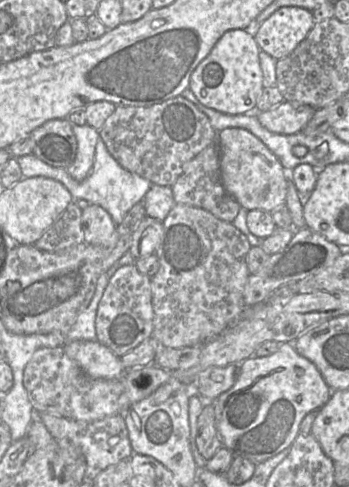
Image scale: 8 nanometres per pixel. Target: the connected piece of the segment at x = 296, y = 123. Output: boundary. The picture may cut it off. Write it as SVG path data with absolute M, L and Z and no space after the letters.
M283 101L256 116L263 127L281 135L295 134L303 131L312 119L316 109L310 105Z

